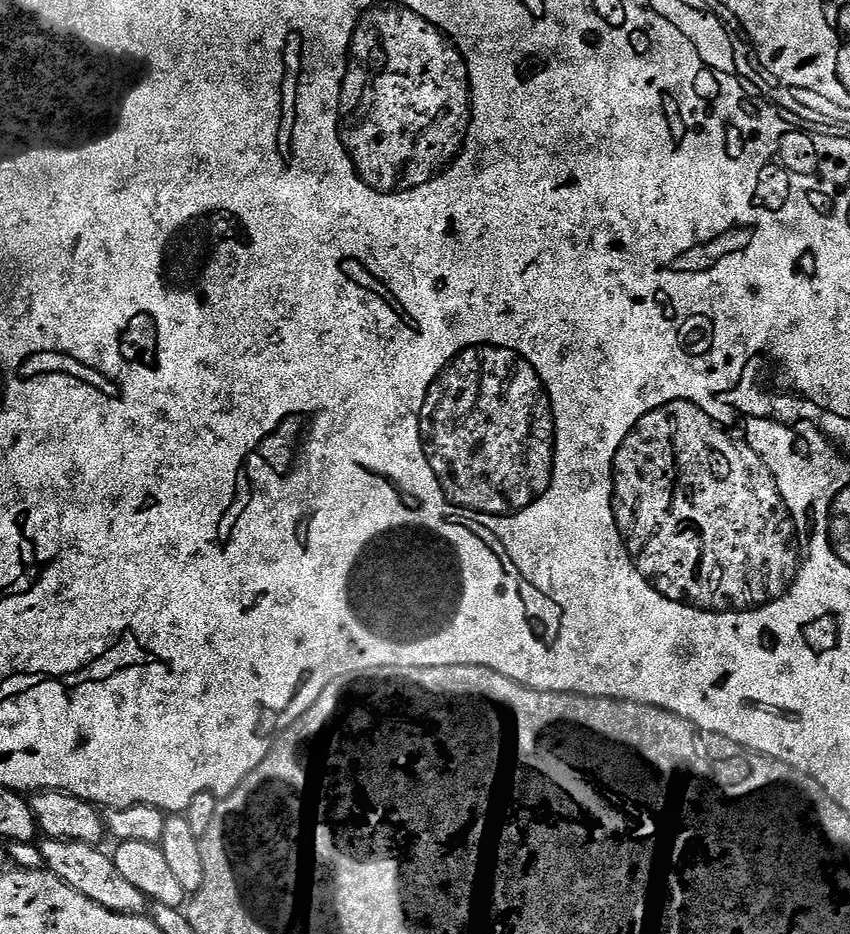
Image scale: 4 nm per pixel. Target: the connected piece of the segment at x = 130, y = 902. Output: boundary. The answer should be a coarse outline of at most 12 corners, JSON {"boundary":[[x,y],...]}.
{"boundary":[[41,839],[47,871],[106,910],[143,913],[148,897],[103,847]]}

